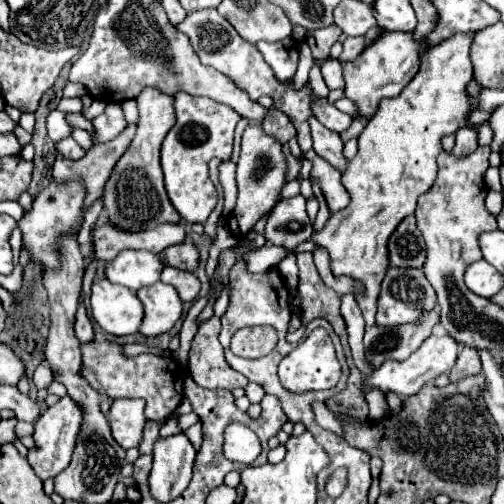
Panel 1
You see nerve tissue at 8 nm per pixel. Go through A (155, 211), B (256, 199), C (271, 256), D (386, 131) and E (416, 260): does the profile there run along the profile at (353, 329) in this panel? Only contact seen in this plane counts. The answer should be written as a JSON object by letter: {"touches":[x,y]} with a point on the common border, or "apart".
{"A":"apart","B":"apart","C":"apart","D":{"touches":[360,310]},"E":"apart"}

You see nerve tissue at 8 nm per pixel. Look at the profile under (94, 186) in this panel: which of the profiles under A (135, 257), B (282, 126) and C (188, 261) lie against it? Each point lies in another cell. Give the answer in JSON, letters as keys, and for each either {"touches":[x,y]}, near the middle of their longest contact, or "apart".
{"A":"apart","B":"apart","C":"apart"}

